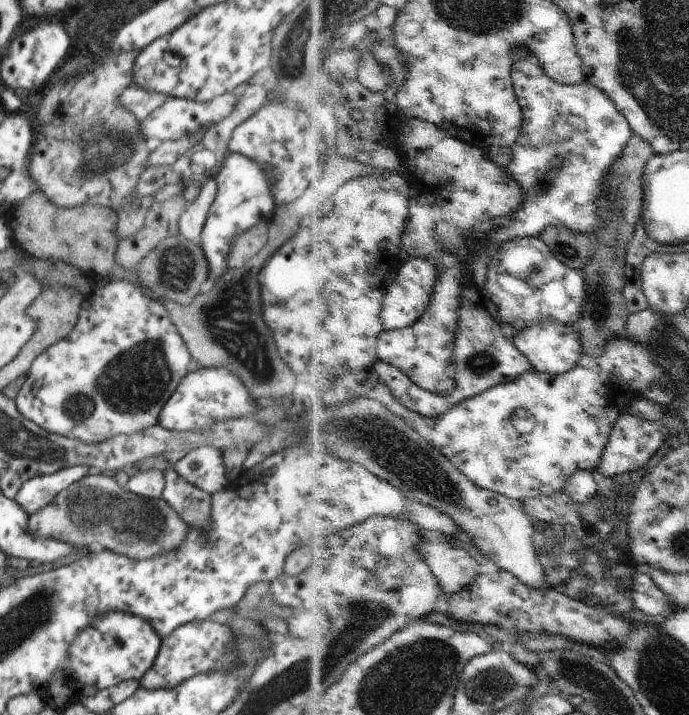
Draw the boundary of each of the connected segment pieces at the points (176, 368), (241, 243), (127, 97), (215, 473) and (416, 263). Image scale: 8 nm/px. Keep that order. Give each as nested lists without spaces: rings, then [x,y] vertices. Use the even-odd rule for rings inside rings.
[[[112,279],[105,286],[97,286],[84,296],[76,324],[69,332],[69,335],[51,344],[30,365],[26,374],[26,380],[15,398],[17,409],[28,420],[34,421],[37,425],[40,425],[40,428],[46,429],[46,432],[78,439],[83,443],[99,443],[118,435],[140,432],[145,428],[156,425],[162,406],[166,404],[166,401],[174,394],[176,387],[189,373],[188,364],[190,364],[191,354],[183,336],[171,321],[168,309],[164,306],[164,303],[153,299],[145,293],[146,291],[130,279]]]
[[[260,220],[258,224],[242,232],[234,241],[229,252],[230,268],[238,268],[250,260],[258,251],[264,248],[268,240],[268,227],[266,221]]]
[[[134,84],[124,89],[121,94],[120,102],[130,112],[134,113],[137,120],[146,120],[154,109],[160,108],[170,97],[166,94],[147,91]]]
[[[201,446],[173,464],[177,472],[187,483],[213,495],[232,484],[223,461],[223,451],[215,446]]]
[[[409,259],[402,266],[398,266],[394,280],[388,283],[385,296],[383,317],[386,330],[413,327],[424,318],[434,302],[437,284],[440,283],[440,272],[432,259]]]

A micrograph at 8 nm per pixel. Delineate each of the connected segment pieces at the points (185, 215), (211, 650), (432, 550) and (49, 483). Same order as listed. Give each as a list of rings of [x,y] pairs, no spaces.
[[[208,179],[200,187],[198,198],[188,204],[177,222],[179,234],[197,243],[201,238],[208,211],[217,195],[217,180]]]
[[[209,619],[181,624],[164,639],[161,639],[153,667],[145,672],[145,675],[139,680],[139,684],[152,690],[173,689],[200,673],[230,669],[231,665],[239,664],[239,658],[235,655],[230,644],[235,644],[235,636],[228,625]]]
[[[425,537],[420,548],[427,556],[427,564],[441,580],[444,598],[463,591],[481,575],[478,560],[452,541],[439,544]]]
[[[76,465],[51,475],[35,476],[22,484],[14,500],[22,507],[22,510],[32,516],[37,510],[50,504],[59,492],[80,480],[87,469],[88,465]]]

